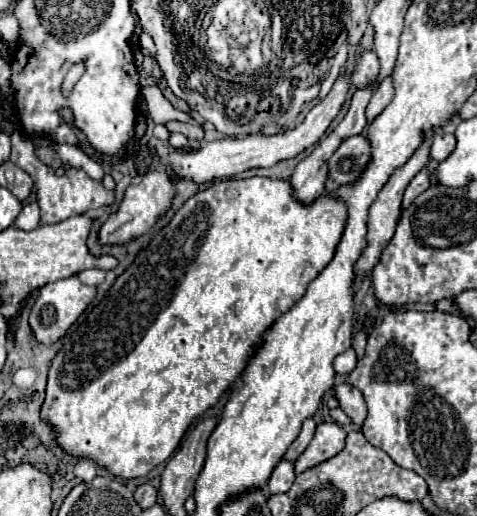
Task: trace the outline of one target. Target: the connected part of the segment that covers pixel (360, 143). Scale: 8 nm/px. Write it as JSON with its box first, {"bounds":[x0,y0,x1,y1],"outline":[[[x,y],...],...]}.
{"bounds":[327,135,369,185],"outline":[[[365,135],[345,139],[327,161],[329,179],[337,181],[337,185],[353,183],[367,163],[369,163],[369,141],[365,139]]]}

